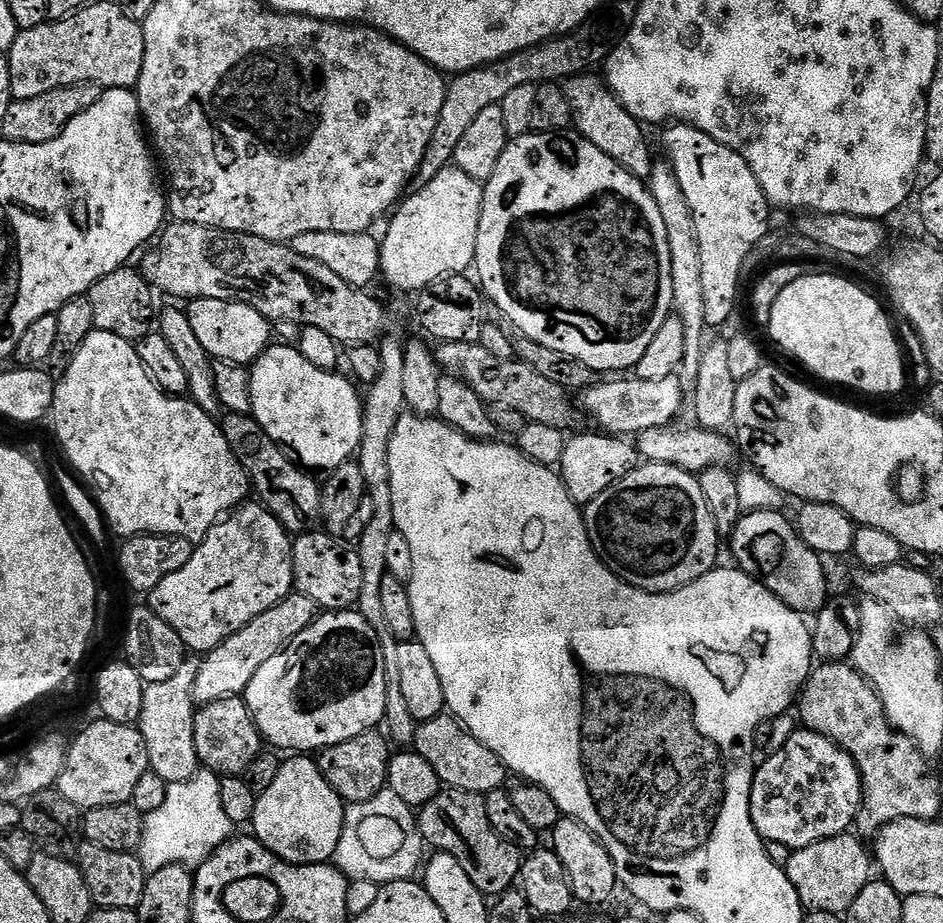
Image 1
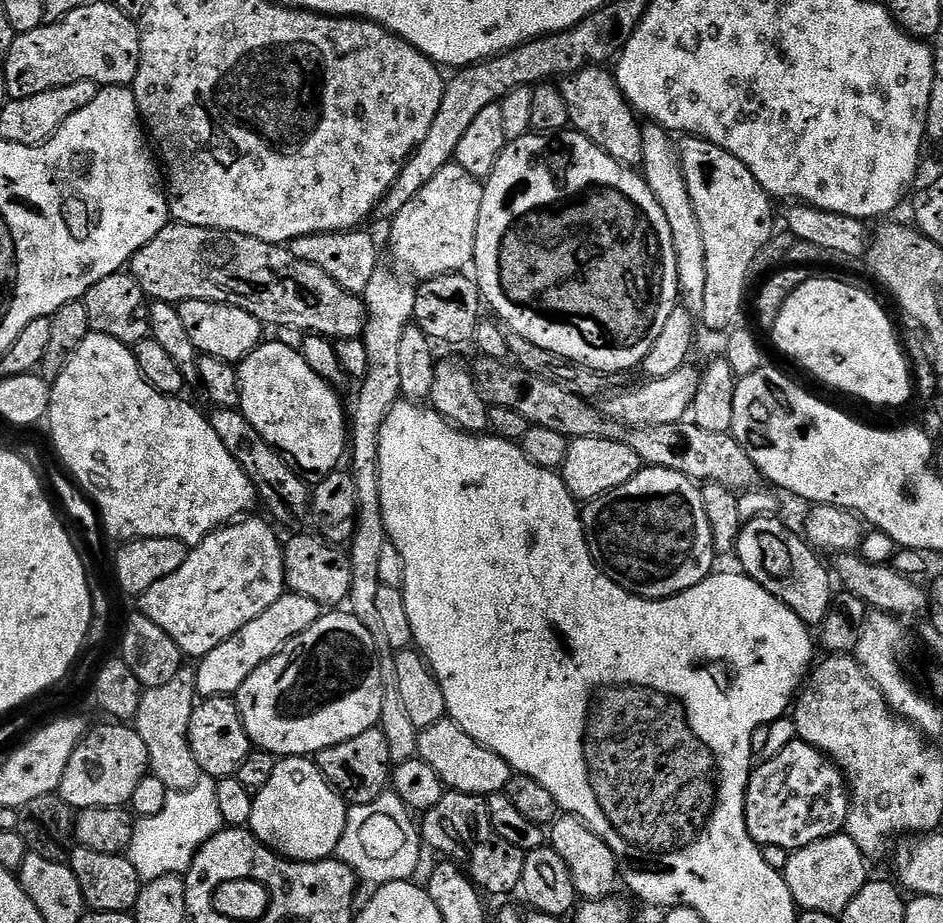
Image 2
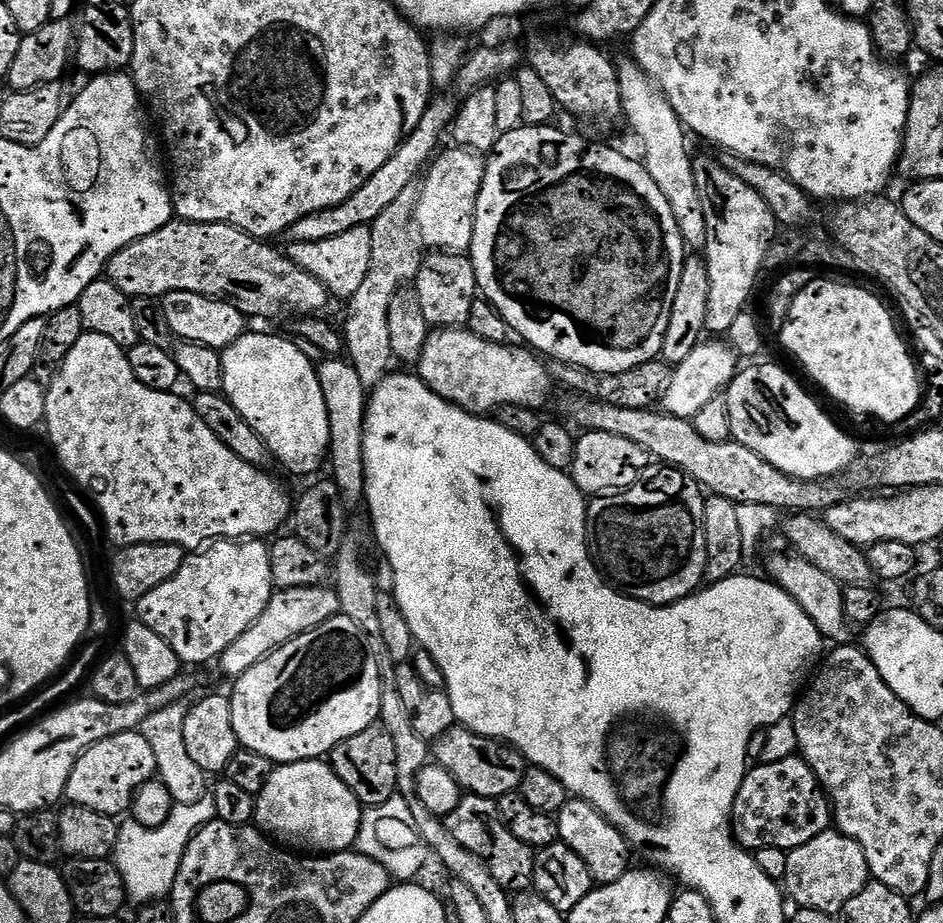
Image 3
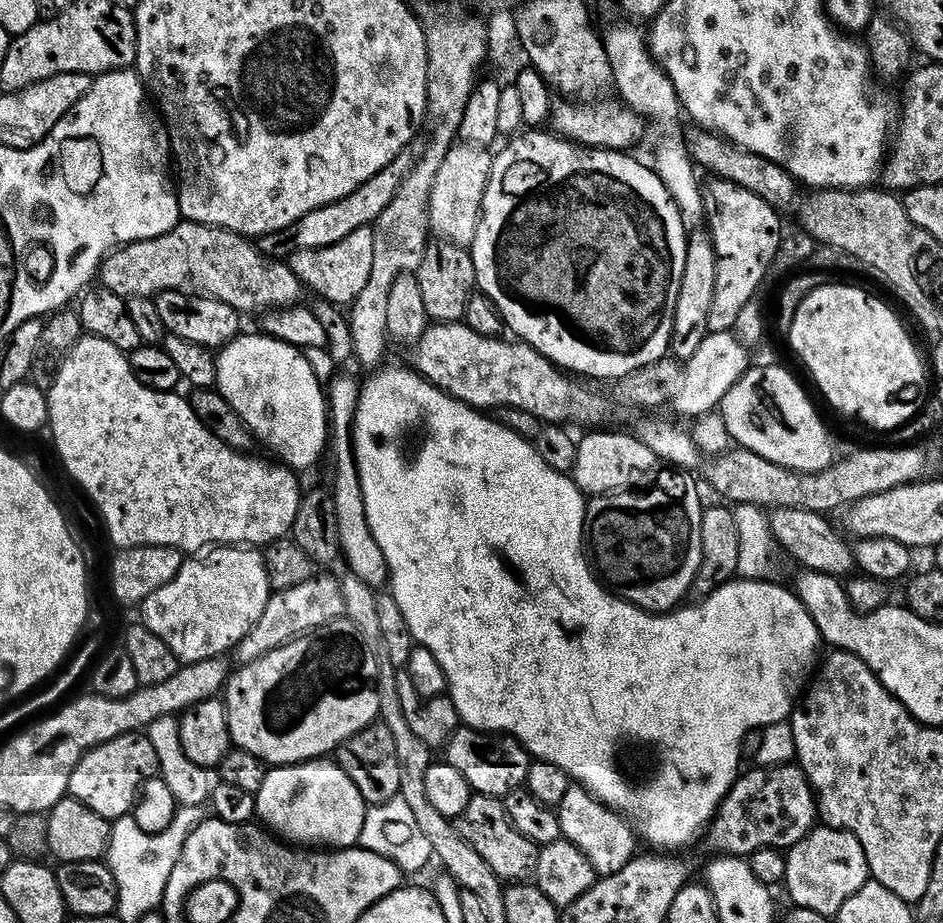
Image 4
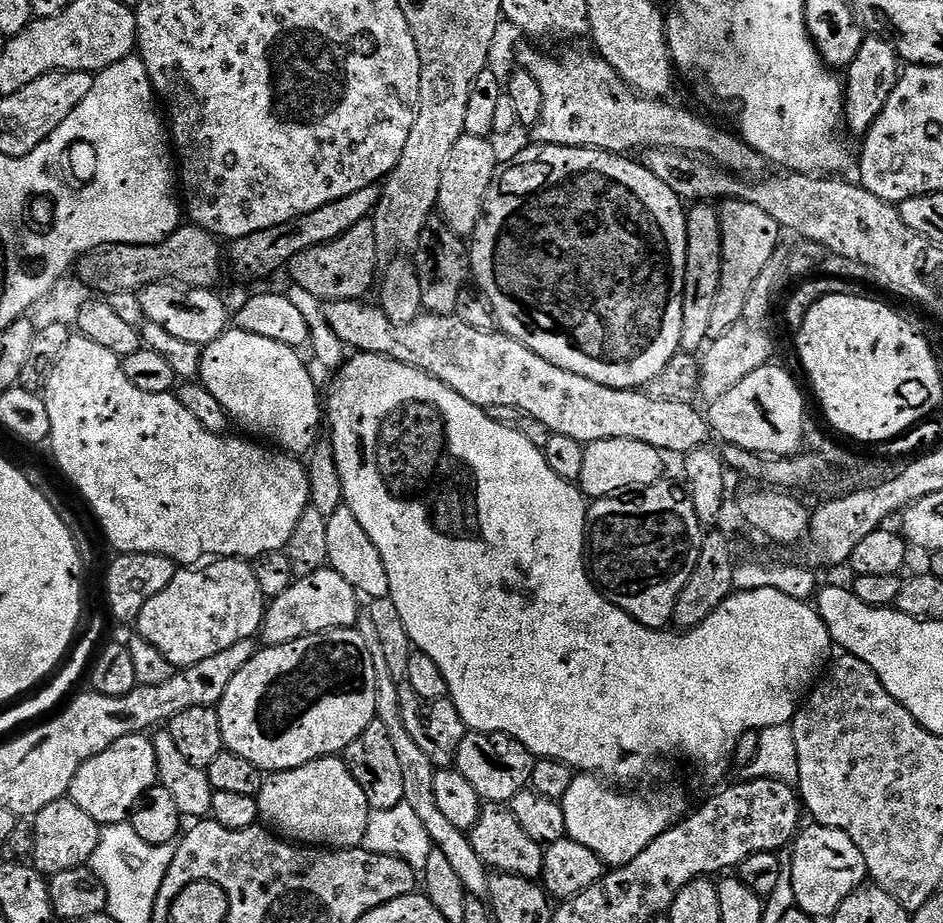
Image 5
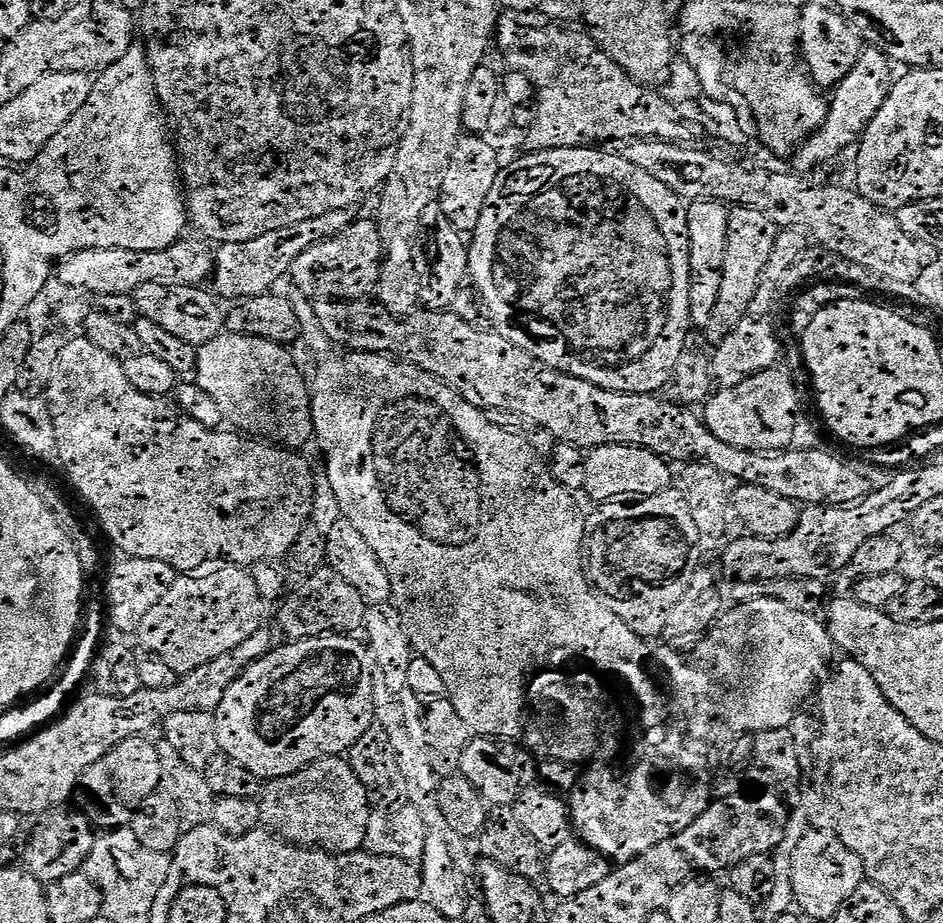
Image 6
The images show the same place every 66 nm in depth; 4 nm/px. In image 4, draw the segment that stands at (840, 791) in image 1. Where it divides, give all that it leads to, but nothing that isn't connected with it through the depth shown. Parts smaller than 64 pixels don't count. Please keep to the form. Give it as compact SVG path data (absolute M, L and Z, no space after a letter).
M795 763L783 764L780 768L757 768L752 772L745 771L737 780L730 794L720 804L716 811L716 818L710 825L710 836L716 839L716 844L721 848L721 853L737 858L750 858L763 848L779 848L787 850L802 842L812 833L818 824L818 805L816 794L808 785L808 779L803 770Z

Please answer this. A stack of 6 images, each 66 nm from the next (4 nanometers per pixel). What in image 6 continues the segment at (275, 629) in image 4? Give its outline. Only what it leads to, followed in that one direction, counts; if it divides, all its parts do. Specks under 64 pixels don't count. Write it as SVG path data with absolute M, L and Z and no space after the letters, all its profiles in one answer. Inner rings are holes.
M319 568L313 576L307 577L297 592L289 591L283 597L280 608L280 628L289 641L305 636L322 636L325 634L352 634L363 629L364 615L368 609L362 594L342 578L332 568ZM292 592L292 593L291 593ZM284 604L284 605L283 605ZM356 628L356 629L355 629Z

